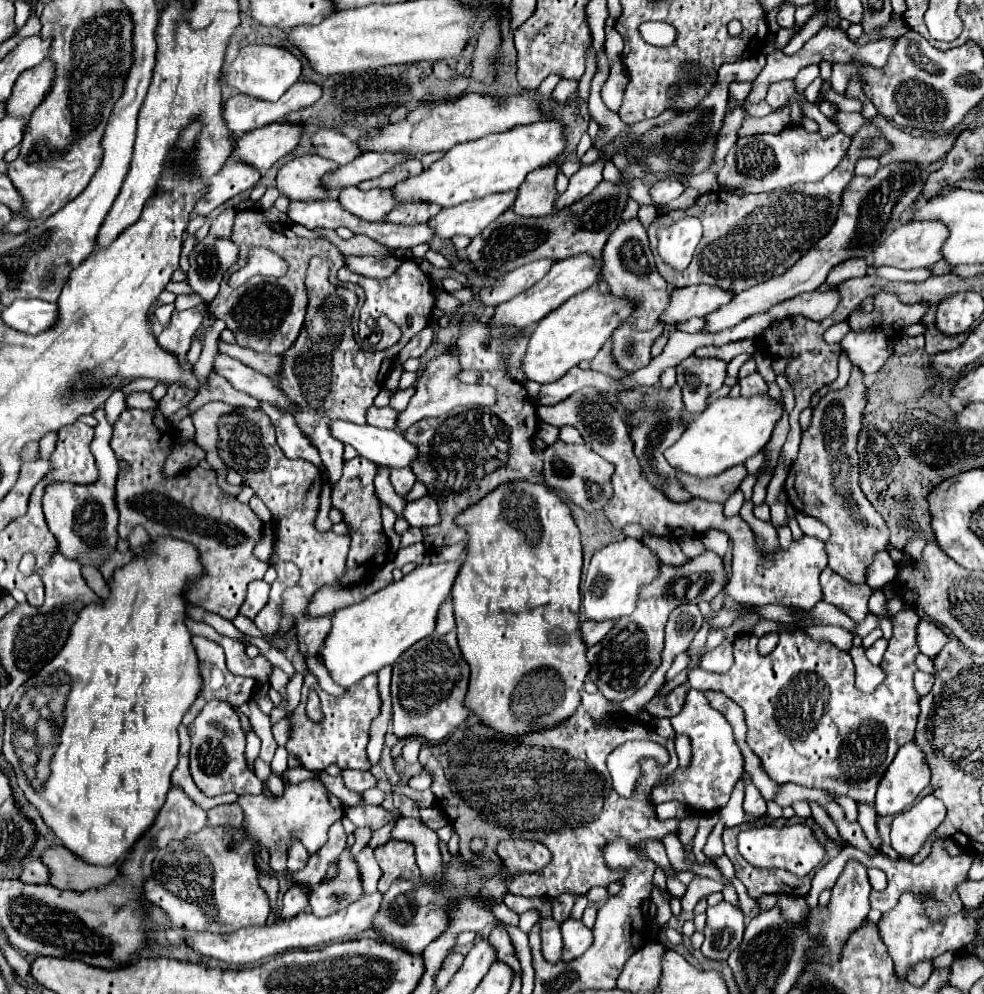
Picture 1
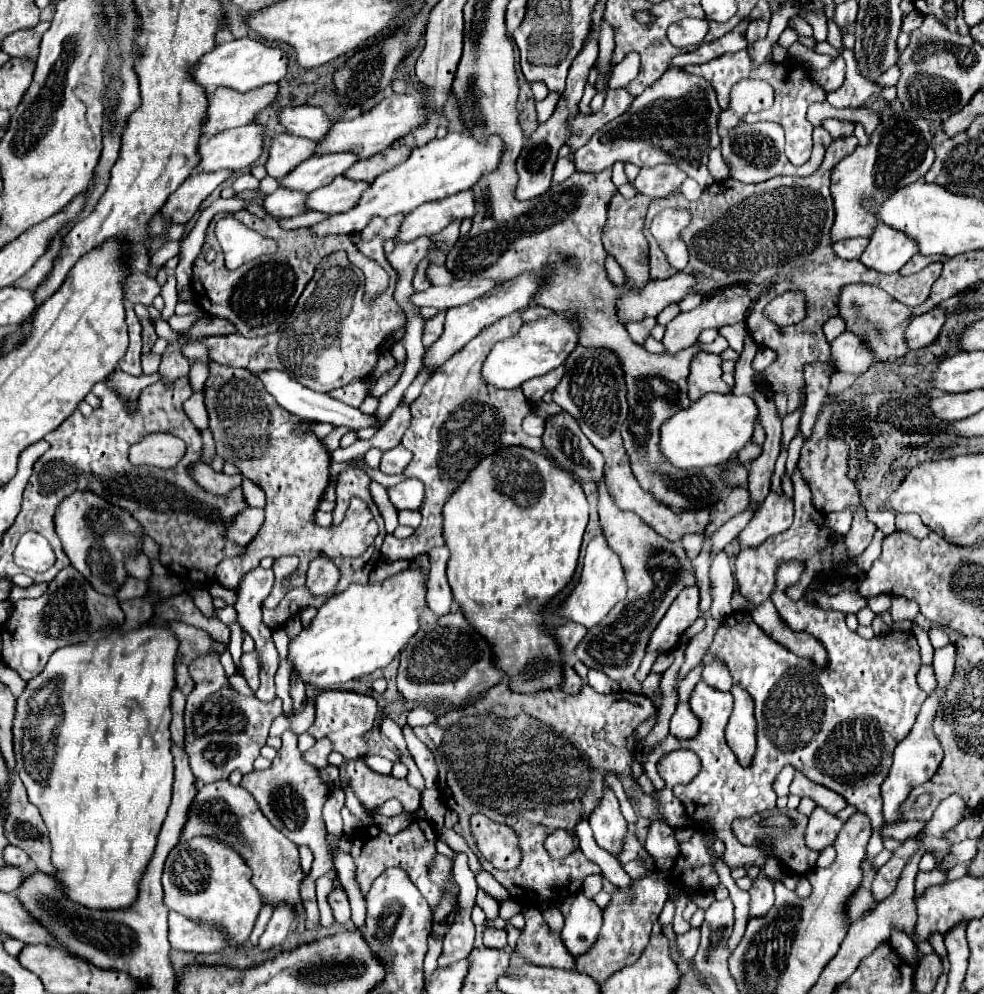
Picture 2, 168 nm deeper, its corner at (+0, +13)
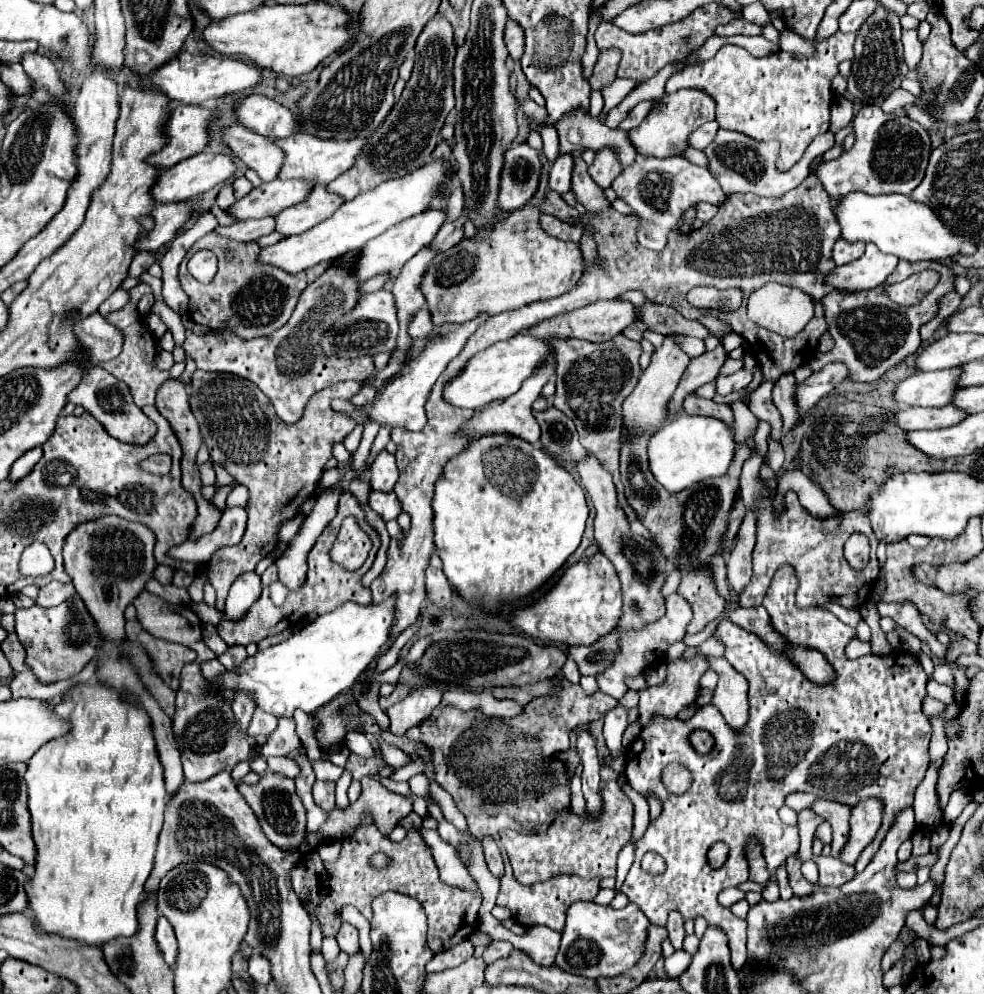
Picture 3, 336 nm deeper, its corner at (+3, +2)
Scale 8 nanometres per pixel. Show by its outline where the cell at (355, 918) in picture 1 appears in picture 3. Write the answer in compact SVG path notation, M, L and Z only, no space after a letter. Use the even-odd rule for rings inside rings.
M159 915L159 919L157 919L155 941L157 941L157 947L163 953L163 959L167 961L167 965L173 967L177 961L177 941L175 941L175 933L173 933L171 923L163 915Z

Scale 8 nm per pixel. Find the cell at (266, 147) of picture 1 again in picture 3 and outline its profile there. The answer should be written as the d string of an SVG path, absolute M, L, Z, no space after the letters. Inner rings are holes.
M199 153L193 155L189 159L183 159L179 165L173 165L165 171L161 171L161 175L157 177L155 185L151 187L151 197L157 203L179 203L179 201L187 201L189 197L203 193L215 185L221 185L225 181L229 181L229 177L235 171L235 163L229 155L213 155L213 153Z

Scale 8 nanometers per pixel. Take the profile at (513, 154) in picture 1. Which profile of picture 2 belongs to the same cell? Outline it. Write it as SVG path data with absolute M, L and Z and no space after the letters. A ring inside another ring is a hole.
M448 132L442 140L430 140L426 146L416 148L404 164L380 174L364 192L358 206L348 212L330 216L328 220L312 226L312 230L318 236L356 234L364 230L364 226L376 214L388 218L398 212L410 212L424 202L442 200L462 190L470 190L472 186L476 186L476 182L480 182L486 174L494 172L500 166L502 152L504 142L498 136L490 136L486 142L480 142L470 132Z

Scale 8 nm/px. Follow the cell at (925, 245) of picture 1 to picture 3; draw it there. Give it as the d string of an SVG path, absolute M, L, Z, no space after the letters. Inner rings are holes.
M867 243L867 249L863 257L835 267L827 277L825 283L829 283L835 289L857 293L865 289L873 289L881 285L897 267L897 257L881 253L875 245Z

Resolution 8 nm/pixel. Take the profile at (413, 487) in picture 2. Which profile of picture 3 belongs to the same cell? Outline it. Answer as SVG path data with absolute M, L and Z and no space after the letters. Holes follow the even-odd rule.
M369 491L369 507L383 519L395 519L401 513L401 503L397 501L395 493L381 493L381 491Z

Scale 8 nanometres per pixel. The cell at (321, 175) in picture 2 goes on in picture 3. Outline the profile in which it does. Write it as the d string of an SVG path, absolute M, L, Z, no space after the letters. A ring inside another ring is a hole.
M275 179L271 183L261 183L259 187L251 189L243 199L237 199L231 207L225 211L235 221L247 221L247 219L261 219L261 217L275 217L285 207L291 207L299 201L303 201L309 191L311 183L305 181L281 181Z

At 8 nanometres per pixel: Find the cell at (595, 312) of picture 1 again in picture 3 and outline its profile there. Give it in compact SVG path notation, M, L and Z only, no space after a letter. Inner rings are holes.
M515 335L511 341L497 341L495 345L475 353L475 357L471 357L471 361L463 367L463 373L443 385L443 401L449 401L453 407L461 409L477 409L495 399L509 397L517 393L521 383L541 365L547 353L549 347L529 335Z

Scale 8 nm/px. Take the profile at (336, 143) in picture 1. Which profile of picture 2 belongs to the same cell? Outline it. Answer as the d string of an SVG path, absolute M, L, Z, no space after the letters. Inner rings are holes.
M296 106L296 108L284 108L278 114L280 124L286 126L286 130L294 136L310 138L314 142L322 142L326 136L326 130L330 130L332 122L330 118L322 112L322 108L316 106Z

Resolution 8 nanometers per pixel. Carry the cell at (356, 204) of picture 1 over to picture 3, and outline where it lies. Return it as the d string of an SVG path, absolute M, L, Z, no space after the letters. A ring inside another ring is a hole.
M317 185L307 195L307 201L301 201L299 205L291 205L275 217L275 231L281 233L283 237L303 233L315 227L317 223L325 221L327 217L331 217L331 213L335 213L339 205L343 205L341 197L329 193L325 185Z

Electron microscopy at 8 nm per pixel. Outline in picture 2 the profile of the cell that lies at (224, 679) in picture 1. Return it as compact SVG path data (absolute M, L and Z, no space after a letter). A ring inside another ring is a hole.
M170 622L170 628L174 630L176 638L180 640L180 650L178 650L178 658L176 658L176 680L178 680L178 688L182 690L182 694L190 694L194 690L194 680L188 674L188 666L202 656L208 654L222 654L226 650L226 646L218 640L214 640L212 636L208 636L204 630L194 628L194 626L186 626L182 622Z

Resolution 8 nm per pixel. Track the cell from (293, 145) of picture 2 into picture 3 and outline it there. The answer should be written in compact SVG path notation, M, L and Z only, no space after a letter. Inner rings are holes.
M231 125L225 129L223 141L247 167L257 171L263 181L277 179L285 155L271 139L253 133L243 125Z

